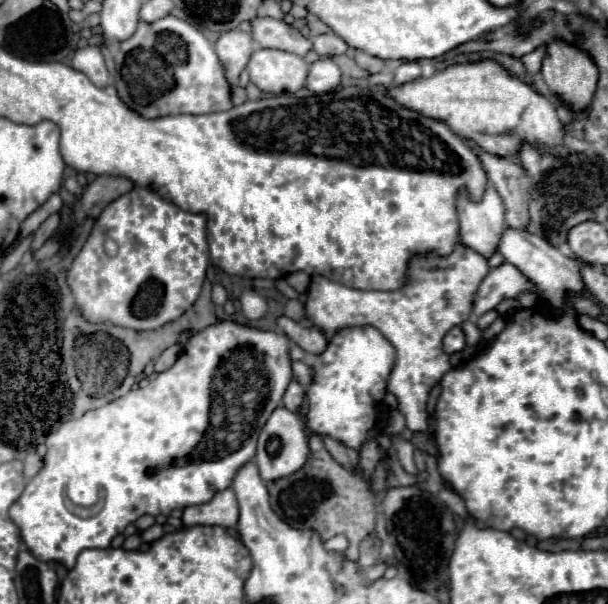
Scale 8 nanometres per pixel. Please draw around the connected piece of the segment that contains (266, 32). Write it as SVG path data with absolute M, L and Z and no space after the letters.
M254 18L252 36L262 48L278 48L298 56L306 56L312 50L312 42L300 30L274 18Z

